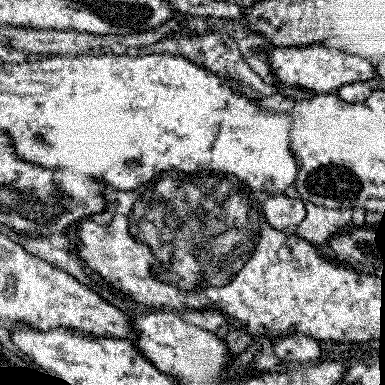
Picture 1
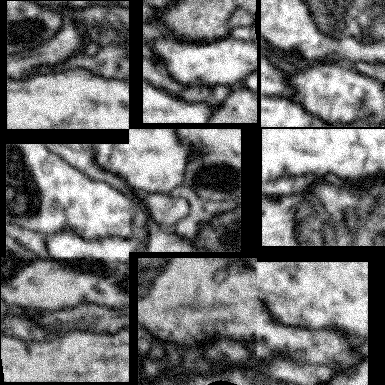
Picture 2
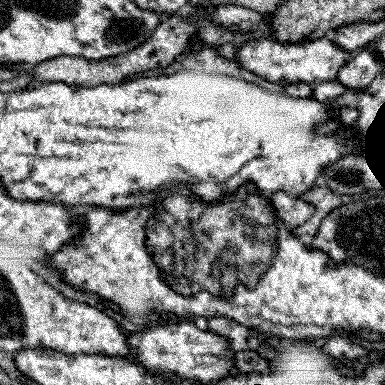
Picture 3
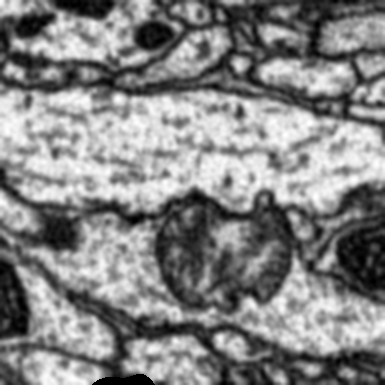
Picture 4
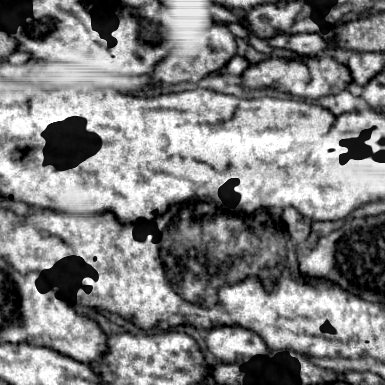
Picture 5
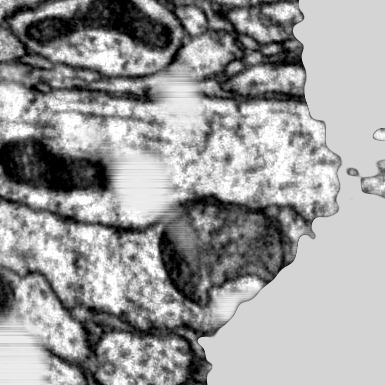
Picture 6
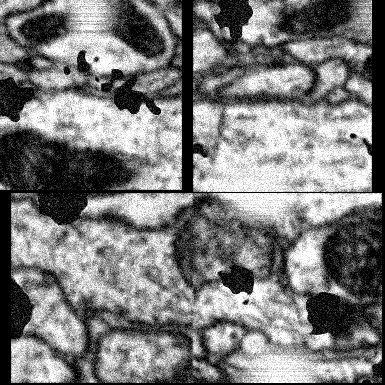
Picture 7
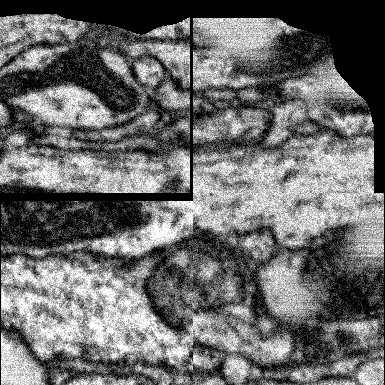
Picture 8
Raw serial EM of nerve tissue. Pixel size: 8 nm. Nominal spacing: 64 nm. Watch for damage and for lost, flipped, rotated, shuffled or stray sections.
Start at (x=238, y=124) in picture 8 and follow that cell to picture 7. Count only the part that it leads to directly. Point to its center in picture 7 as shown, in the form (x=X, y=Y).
(x=292, y=82)

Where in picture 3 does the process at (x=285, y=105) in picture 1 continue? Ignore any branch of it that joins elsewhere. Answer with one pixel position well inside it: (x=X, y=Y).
(x=300, y=90)

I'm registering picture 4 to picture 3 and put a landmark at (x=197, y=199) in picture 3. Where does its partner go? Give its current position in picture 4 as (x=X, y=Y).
(x=212, y=211)

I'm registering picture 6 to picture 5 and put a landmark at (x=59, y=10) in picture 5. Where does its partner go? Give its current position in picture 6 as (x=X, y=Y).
(x=59, y=10)

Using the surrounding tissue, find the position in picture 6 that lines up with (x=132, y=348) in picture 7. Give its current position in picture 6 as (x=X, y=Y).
(x=121, y=350)

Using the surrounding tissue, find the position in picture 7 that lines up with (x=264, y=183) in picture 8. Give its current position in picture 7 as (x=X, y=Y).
(x=294, y=144)

